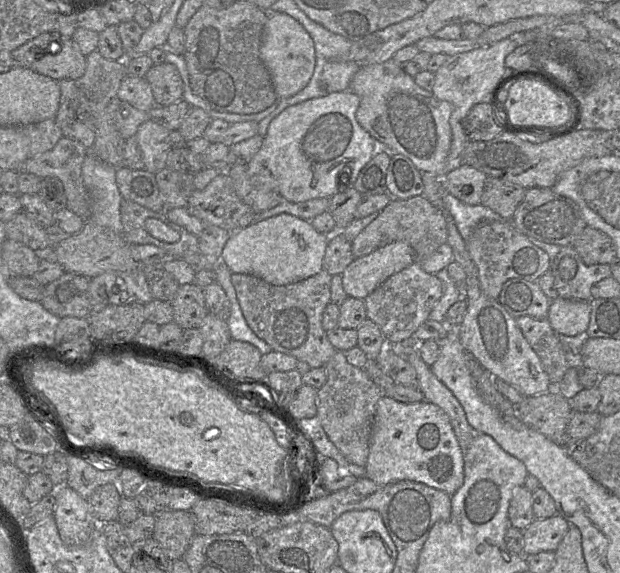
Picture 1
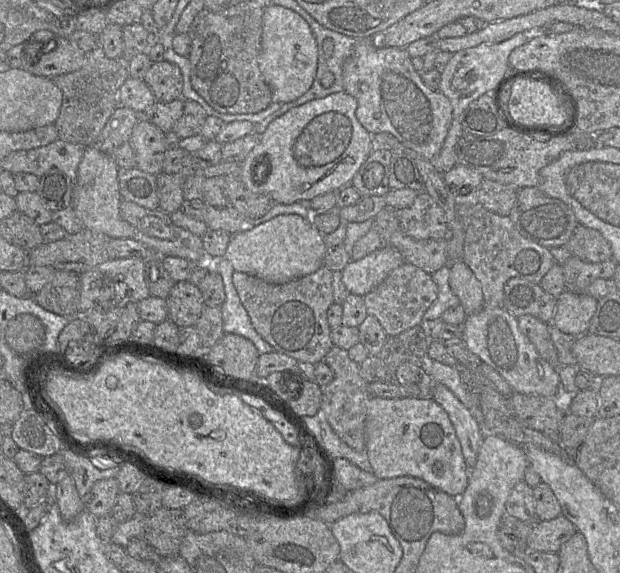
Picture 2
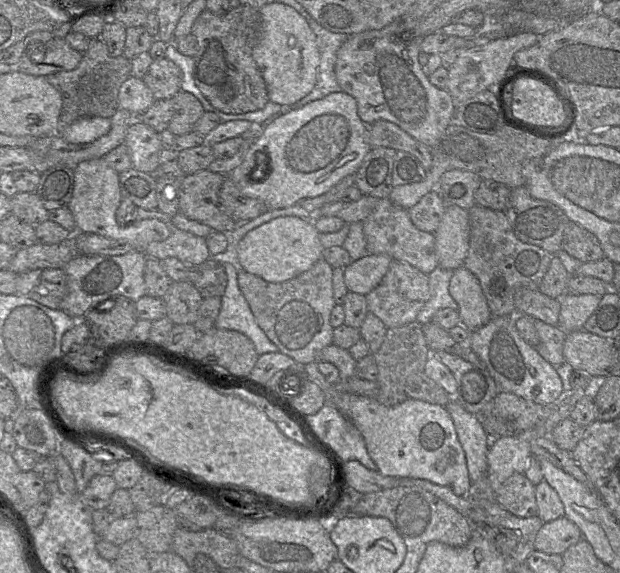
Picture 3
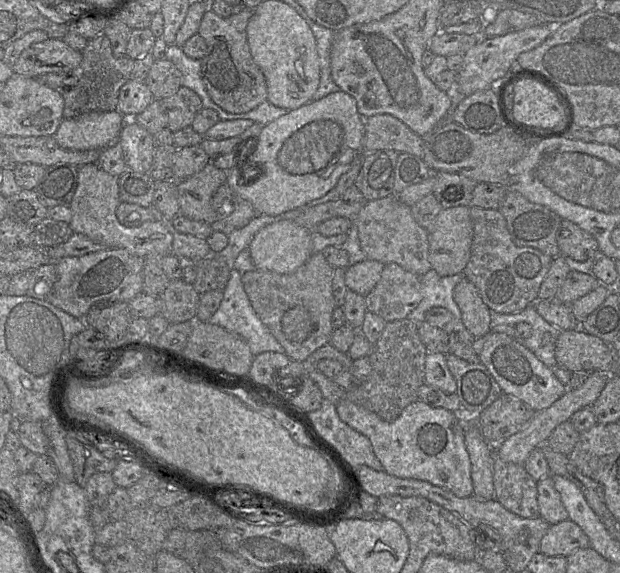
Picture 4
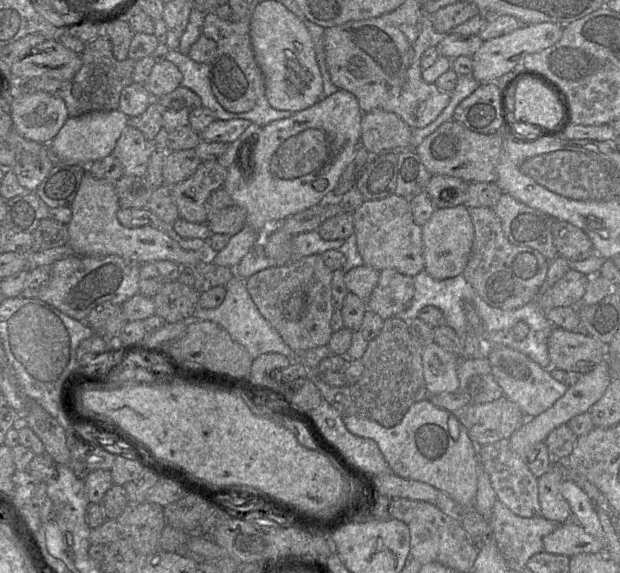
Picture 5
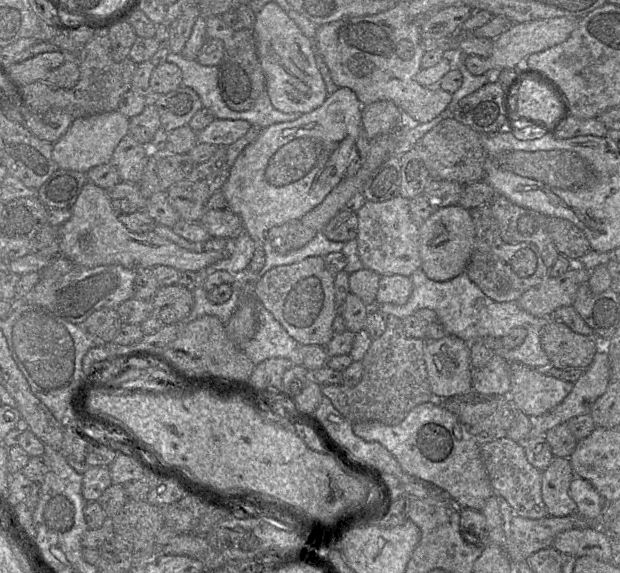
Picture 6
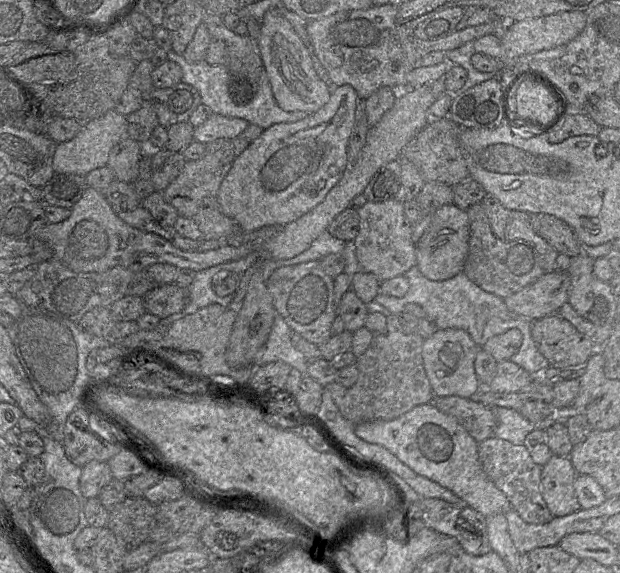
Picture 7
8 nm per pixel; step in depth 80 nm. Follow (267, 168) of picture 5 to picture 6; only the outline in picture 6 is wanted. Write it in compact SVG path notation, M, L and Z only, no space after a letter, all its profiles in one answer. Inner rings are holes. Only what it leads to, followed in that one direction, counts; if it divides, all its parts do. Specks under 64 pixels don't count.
M339 88L329 95L317 109L302 114L291 122L273 124L262 130L259 137L248 145L230 167L229 176L222 186L229 209L242 220L244 231L254 242L254 255L241 277L241 299L226 323L226 330L237 346L244 346L257 331L256 297L252 286L258 281L258 273L265 264L265 237L274 226L300 220L314 209L345 177L352 149L362 132L362 105L349 88Z

